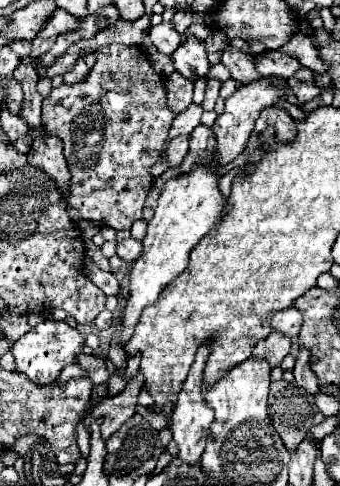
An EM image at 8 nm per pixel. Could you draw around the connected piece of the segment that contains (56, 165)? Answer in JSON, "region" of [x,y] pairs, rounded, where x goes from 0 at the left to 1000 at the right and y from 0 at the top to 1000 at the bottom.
{"region":[[[91,265],[91,282],[97,282],[97,302],[79,319],[85,335],[121,344],[144,364],[156,364],[168,372],[185,409],[197,409],[197,372],[209,356],[185,323],[185,290],[174,290],[174,282],[150,282],[132,270],[115,274],[97,265]]]}

